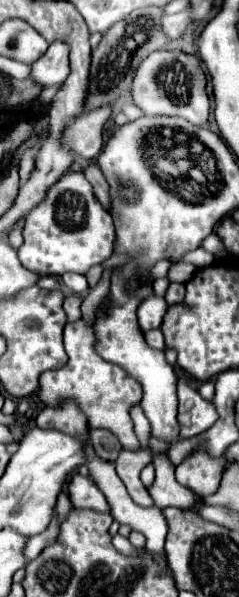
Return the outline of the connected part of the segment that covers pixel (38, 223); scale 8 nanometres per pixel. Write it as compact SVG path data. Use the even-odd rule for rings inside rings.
M68 172L48 190L48 198L28 214L24 246L18 250L18 258L28 270L36 270L42 276L62 276L66 272L86 274L94 264L112 256L114 240L114 220L96 200L90 182L82 172Z

